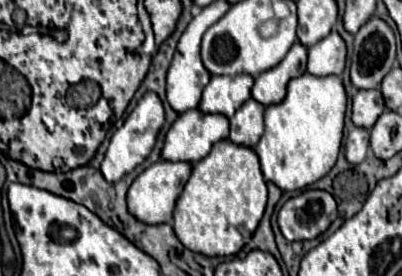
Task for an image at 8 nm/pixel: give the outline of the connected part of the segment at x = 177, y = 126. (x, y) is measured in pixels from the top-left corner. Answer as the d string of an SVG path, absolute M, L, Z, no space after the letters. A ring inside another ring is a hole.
M190 109L180 113L170 127L162 149L162 159L196 163L204 159L212 145L220 139L228 139L228 119L218 113Z

